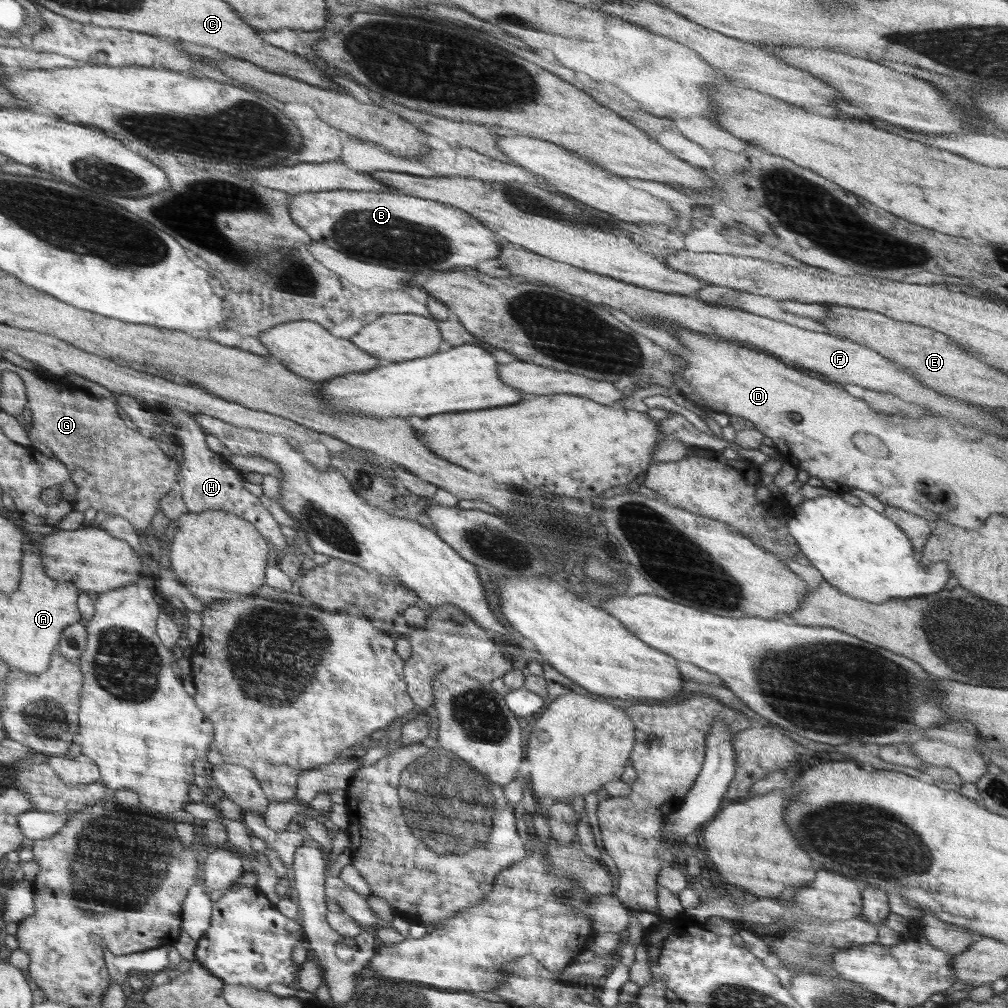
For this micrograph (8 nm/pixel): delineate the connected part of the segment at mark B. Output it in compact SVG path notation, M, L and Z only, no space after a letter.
M328 190L320 192L298 193L295 194L295 198L287 204L288 212L291 219L302 229L308 233L308 236L316 242L322 242L327 244L330 248L338 250L348 255L355 255L356 258L380 265L386 265L394 270L404 270L412 273L422 273L423 271L430 270L433 272L446 272L453 270L457 266L463 266L464 268L476 267L480 262L484 260L490 260L490 258L496 258L502 252L502 240L497 236L494 229L490 229L486 224L483 224L482 220L472 215L470 212L464 212L462 208L454 208L450 204L442 204L436 200L424 200L418 196L395 194L386 191L345 191L345 190Z

